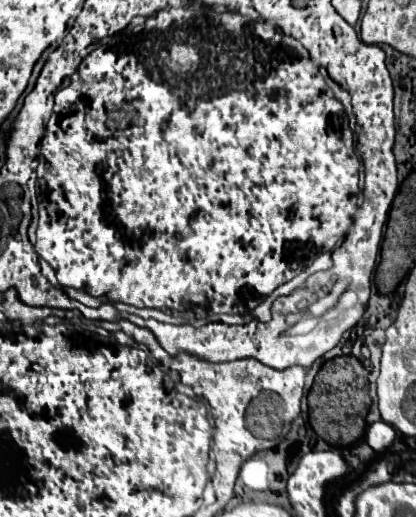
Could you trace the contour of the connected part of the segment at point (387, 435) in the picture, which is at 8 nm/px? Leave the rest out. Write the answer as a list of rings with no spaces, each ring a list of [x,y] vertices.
[[[374,422],[374,424],[368,426],[368,430],[366,430],[366,442],[368,442],[370,448],[372,448],[374,452],[378,452],[378,454],[384,454],[384,452],[392,446],[394,438],[396,438],[396,432],[394,432],[394,428],[392,428],[390,424],[386,424],[386,422]]]

